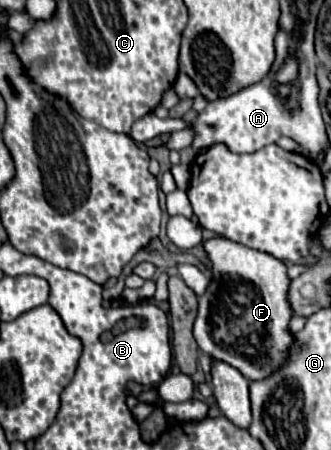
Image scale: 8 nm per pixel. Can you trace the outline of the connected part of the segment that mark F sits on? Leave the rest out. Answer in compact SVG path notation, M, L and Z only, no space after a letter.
M225 237L203 241L209 261L209 289L199 297L193 335L201 351L221 359L243 373L249 381L263 381L289 363L295 333L289 331L293 309L289 309L287 265L269 253L249 249Z

